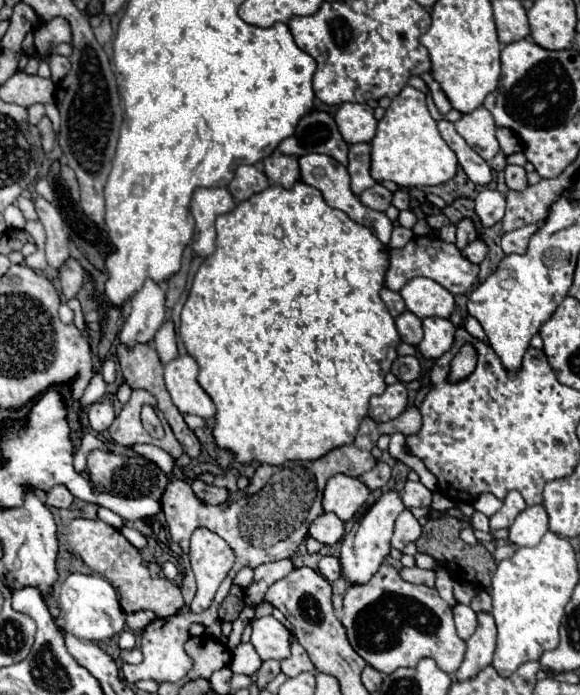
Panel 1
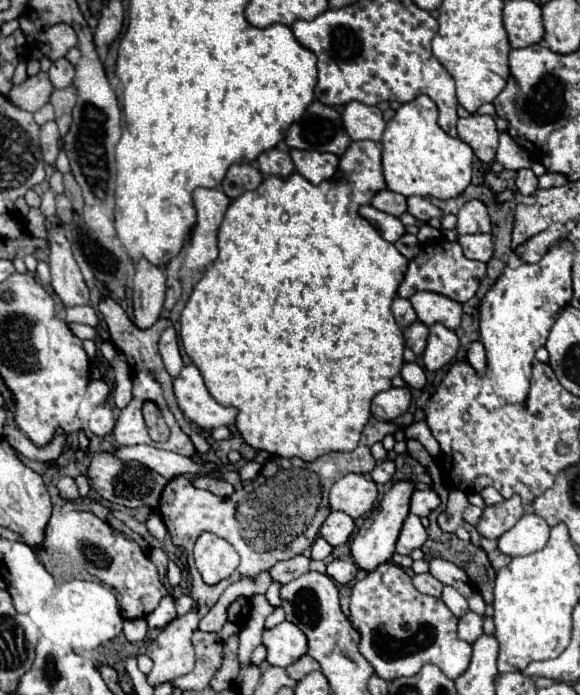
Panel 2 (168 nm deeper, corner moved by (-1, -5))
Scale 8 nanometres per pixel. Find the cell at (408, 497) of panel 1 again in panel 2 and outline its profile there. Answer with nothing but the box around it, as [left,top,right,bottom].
[411,490,441,516]

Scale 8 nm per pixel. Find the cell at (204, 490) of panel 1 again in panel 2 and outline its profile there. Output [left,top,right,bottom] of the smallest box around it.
[193,476,233,498]

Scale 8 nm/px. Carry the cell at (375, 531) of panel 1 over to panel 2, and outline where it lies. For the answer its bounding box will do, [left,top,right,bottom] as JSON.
[351,482,413,572]

